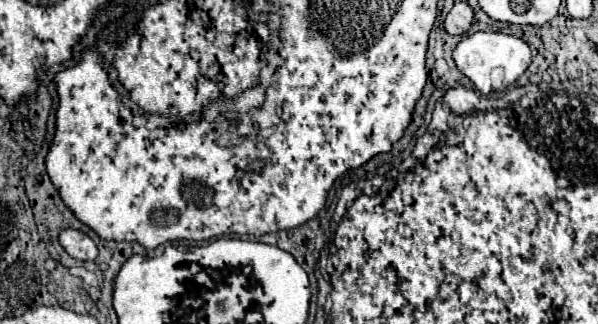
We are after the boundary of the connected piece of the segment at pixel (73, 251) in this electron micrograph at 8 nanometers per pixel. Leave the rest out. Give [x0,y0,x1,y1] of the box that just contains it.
[60,230,96,260]

